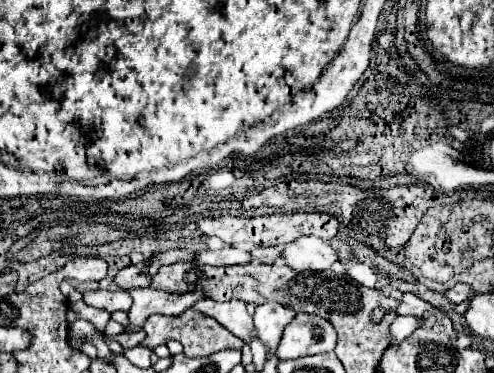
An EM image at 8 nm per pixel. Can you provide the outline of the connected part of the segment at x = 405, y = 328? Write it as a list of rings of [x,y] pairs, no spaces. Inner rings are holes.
[[[398,315],[398,319],[390,325],[390,345],[402,343],[402,339],[408,337],[416,327],[418,327],[418,323],[414,317],[400,317]]]

